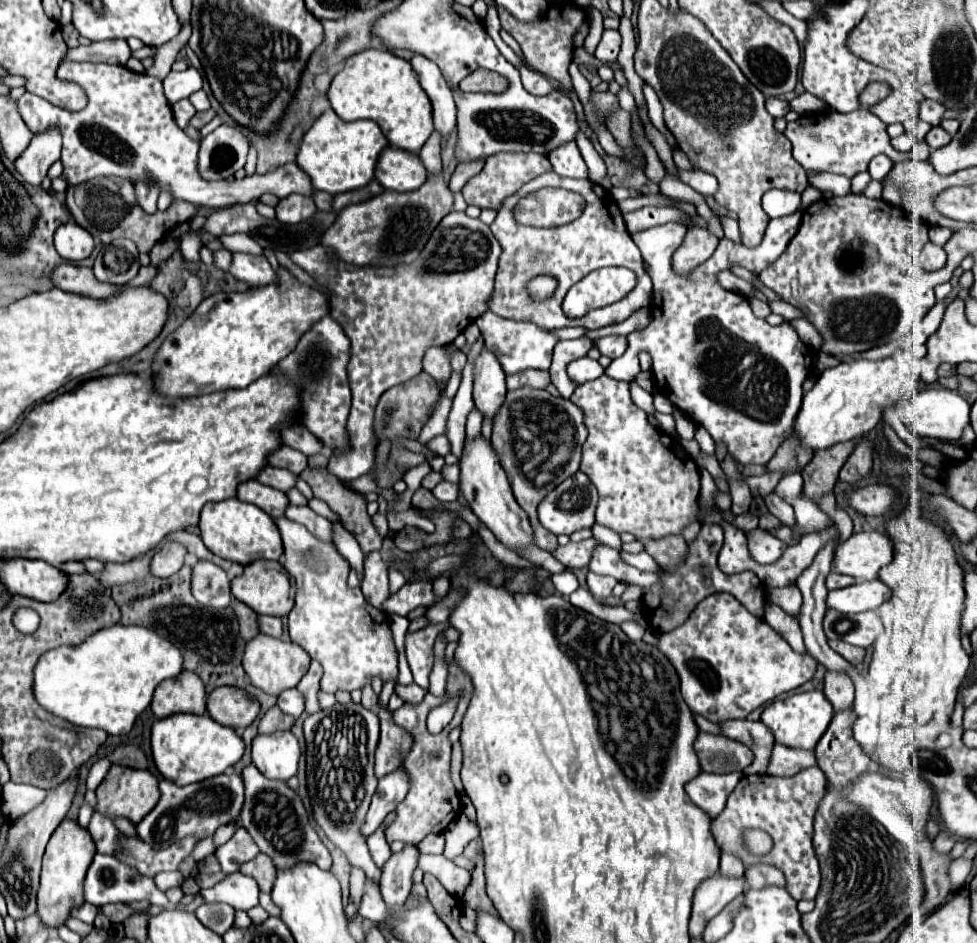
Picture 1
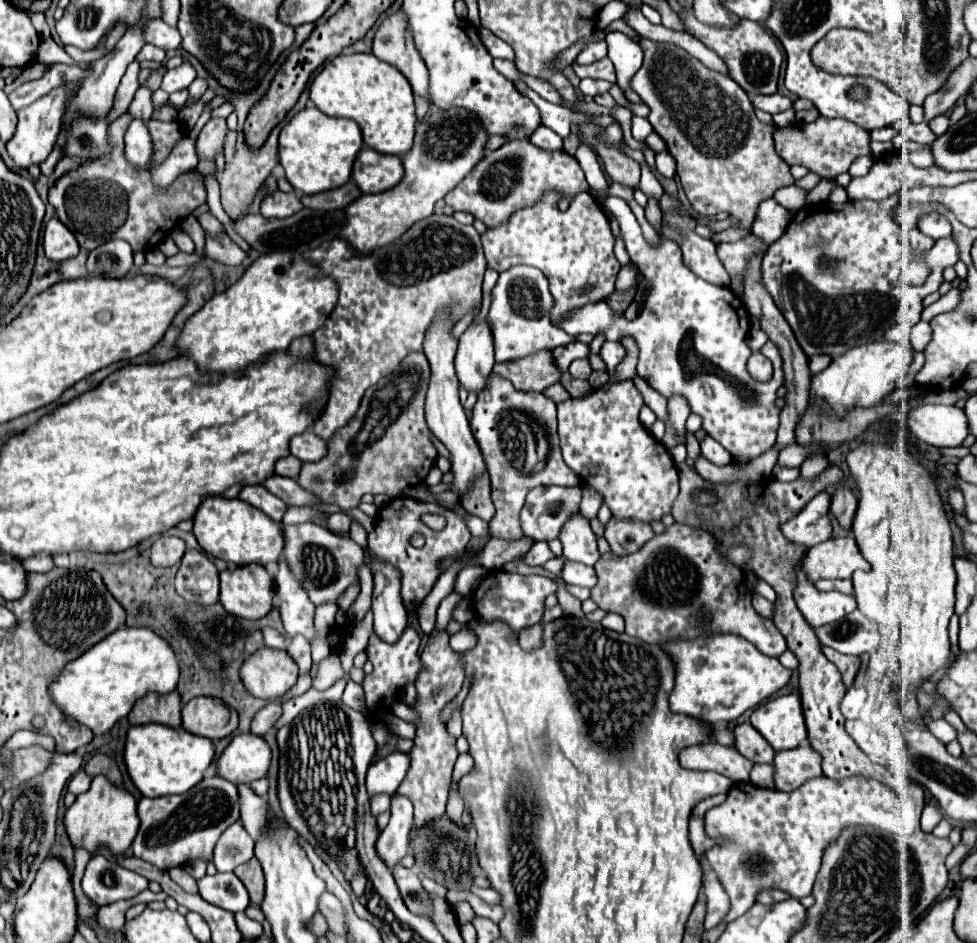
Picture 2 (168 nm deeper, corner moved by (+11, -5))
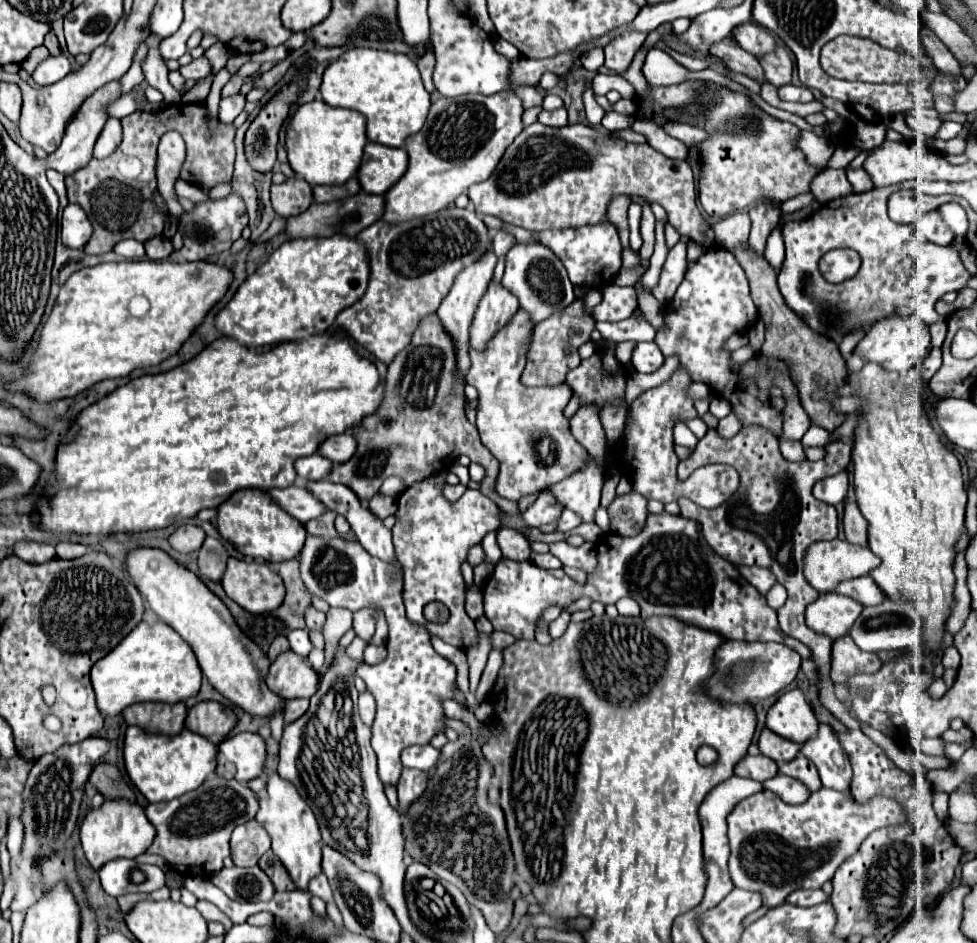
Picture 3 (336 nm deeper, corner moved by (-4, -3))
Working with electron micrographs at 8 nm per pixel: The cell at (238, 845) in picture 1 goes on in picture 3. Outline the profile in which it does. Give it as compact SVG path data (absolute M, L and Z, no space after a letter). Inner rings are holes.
M254 820L236 826L232 832L232 860L236 866L256 866L260 856L270 848L270 838Z

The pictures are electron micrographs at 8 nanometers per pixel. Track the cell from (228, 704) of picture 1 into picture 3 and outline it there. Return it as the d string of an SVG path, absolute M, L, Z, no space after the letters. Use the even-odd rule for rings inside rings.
M200 702L188 710L184 726L204 738L226 736L236 726L236 716L218 702Z

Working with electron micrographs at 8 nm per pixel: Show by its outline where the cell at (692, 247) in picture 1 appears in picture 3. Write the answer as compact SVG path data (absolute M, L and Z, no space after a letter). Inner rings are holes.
M538 120L522 130L522 134L512 142L512 146L502 156L498 168L492 176L468 190L468 196L478 214L492 214L506 224L522 226L528 230L548 230L548 228L572 228L572 226L594 226L608 224L608 206L616 196L642 198L658 202L667 213L667 221L681 236L688 236L702 246L712 246L706 242L704 232L708 222L702 218L696 206L696 184L688 162L670 160L656 152L648 144L630 144L616 140L612 136L600 134L588 124L568 124L564 128L544 126Z

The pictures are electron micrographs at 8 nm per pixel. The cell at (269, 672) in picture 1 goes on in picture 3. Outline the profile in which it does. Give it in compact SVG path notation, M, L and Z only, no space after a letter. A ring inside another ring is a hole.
M292 650L280 654L268 672L268 688L284 700L310 698L316 694L318 682L320 676L314 672L312 664Z

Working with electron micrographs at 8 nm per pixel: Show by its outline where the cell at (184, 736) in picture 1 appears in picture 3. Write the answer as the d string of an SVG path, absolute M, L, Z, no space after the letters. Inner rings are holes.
M128 726L124 736L124 766L132 784L144 794L148 802L164 802L196 790L204 778L216 768L216 746L190 730L176 736L146 734L138 726Z

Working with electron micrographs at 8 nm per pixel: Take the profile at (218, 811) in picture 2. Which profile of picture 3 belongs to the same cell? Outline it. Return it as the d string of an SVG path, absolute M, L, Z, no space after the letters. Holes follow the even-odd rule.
M210 774L200 788L182 794L174 800L146 806L146 818L156 828L156 838L148 852L166 858L170 868L178 874L210 876L222 870L222 860L230 856L232 830L252 820L256 816L256 810L258 796L246 784Z

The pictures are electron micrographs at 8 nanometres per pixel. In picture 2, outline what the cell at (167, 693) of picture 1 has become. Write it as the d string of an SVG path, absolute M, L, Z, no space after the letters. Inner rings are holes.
M173 690L169 694L157 694L147 692L133 710L129 712L131 724L169 724L171 728L181 726L181 694L179 690Z

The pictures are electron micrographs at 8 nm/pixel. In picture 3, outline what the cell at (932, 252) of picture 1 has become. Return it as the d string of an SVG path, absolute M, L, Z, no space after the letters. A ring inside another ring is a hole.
M932 210L932 212L922 214L922 216L914 222L914 226L916 226L916 230L918 230L920 234L926 236L926 240L930 240L930 242L934 242L934 244L948 246L948 244L954 240L954 232L944 224L940 210Z

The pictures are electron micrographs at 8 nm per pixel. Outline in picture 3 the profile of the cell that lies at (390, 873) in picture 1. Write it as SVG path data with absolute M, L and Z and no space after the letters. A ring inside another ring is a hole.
M404 768L398 780L398 800L400 800L400 810L406 810L412 800L416 800L428 782L428 774L424 770L414 770L414 768Z

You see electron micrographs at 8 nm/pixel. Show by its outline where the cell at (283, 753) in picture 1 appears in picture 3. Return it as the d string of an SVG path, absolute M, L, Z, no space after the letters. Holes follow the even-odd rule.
M240 732L218 744L216 754L216 774L238 782L248 782L258 778L264 770L266 744L258 734Z

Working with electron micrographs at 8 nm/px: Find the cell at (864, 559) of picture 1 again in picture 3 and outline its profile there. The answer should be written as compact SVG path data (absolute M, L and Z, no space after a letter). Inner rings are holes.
M828 540L828 542L814 542L812 546L808 546L808 552L804 554L804 576L808 580L808 584L818 590L820 594L824 592L832 592L840 582L844 580L852 580L852 578L860 578L866 576L870 570L874 570L880 564L880 560L872 554L870 548L862 548L862 546L852 546L846 540Z

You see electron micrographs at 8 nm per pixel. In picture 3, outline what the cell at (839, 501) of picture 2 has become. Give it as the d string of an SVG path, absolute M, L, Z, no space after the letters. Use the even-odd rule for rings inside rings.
M848 502L846 504L846 512L844 512L844 532L846 532L846 540L850 544L868 546L868 534L866 534L866 530L868 530L868 522L860 514L856 502Z

